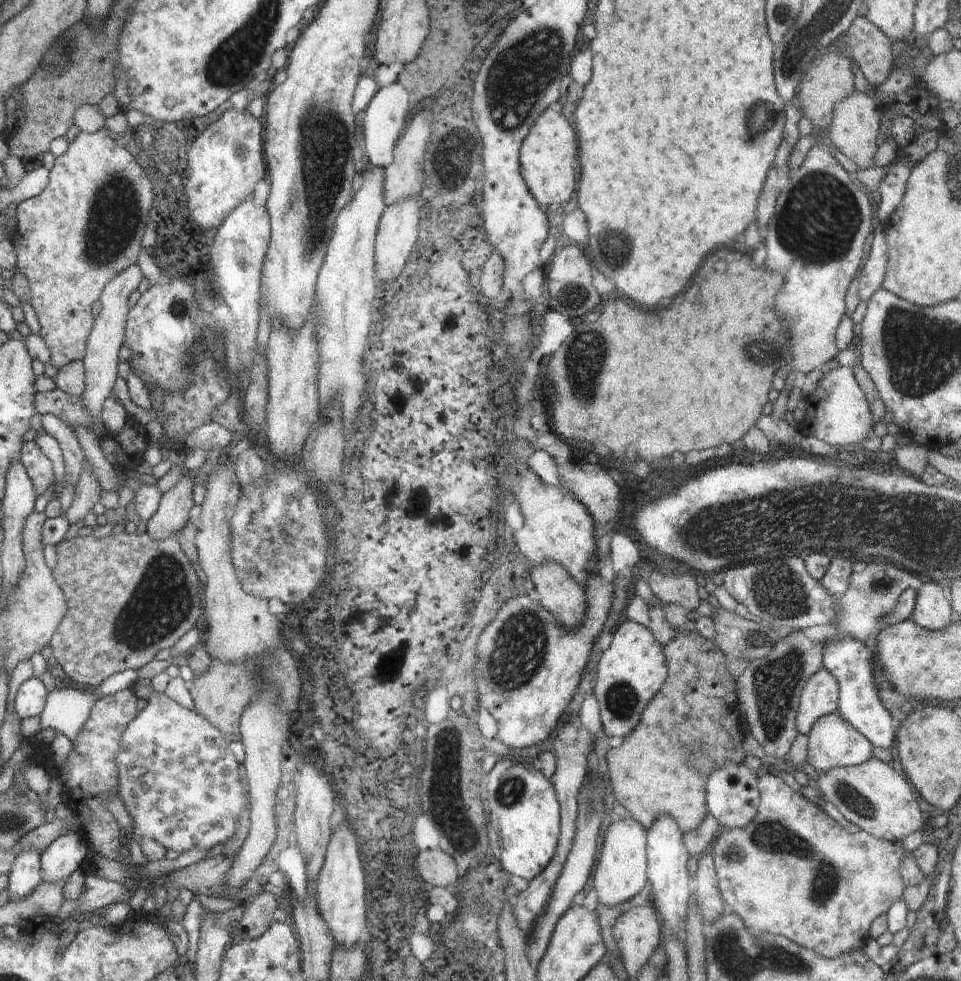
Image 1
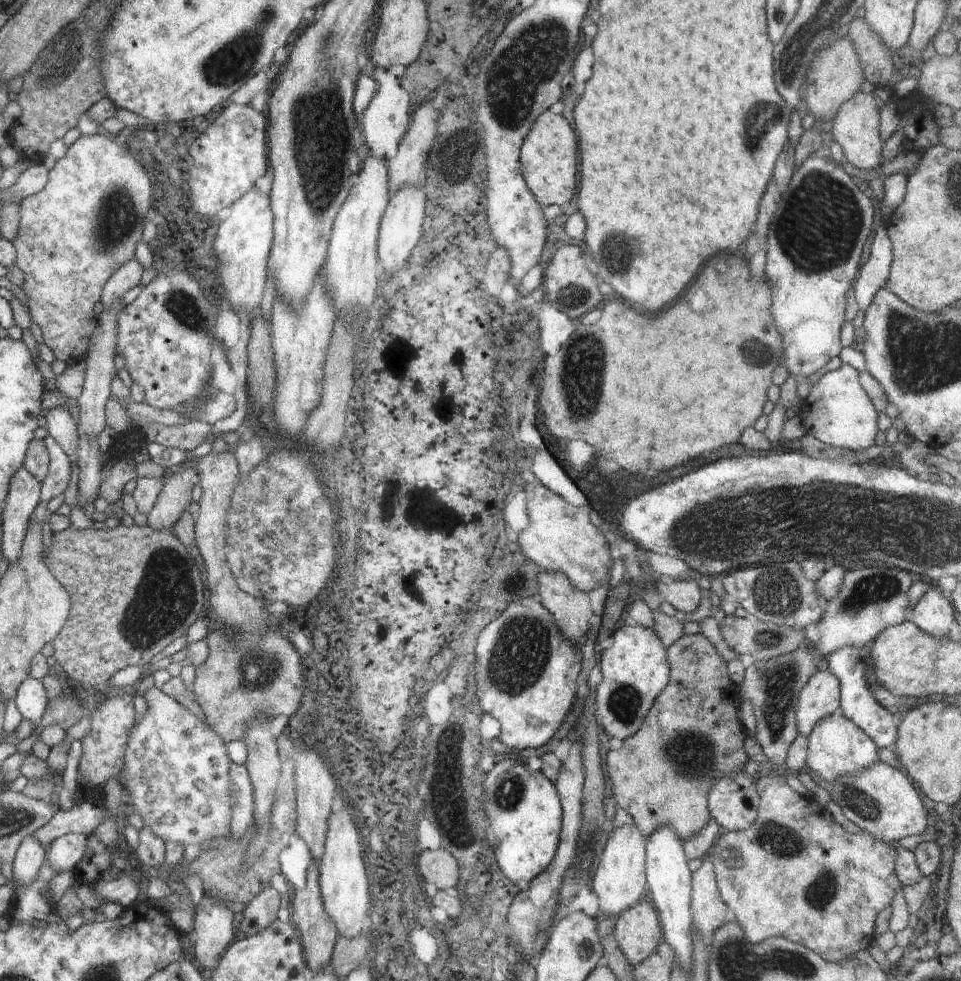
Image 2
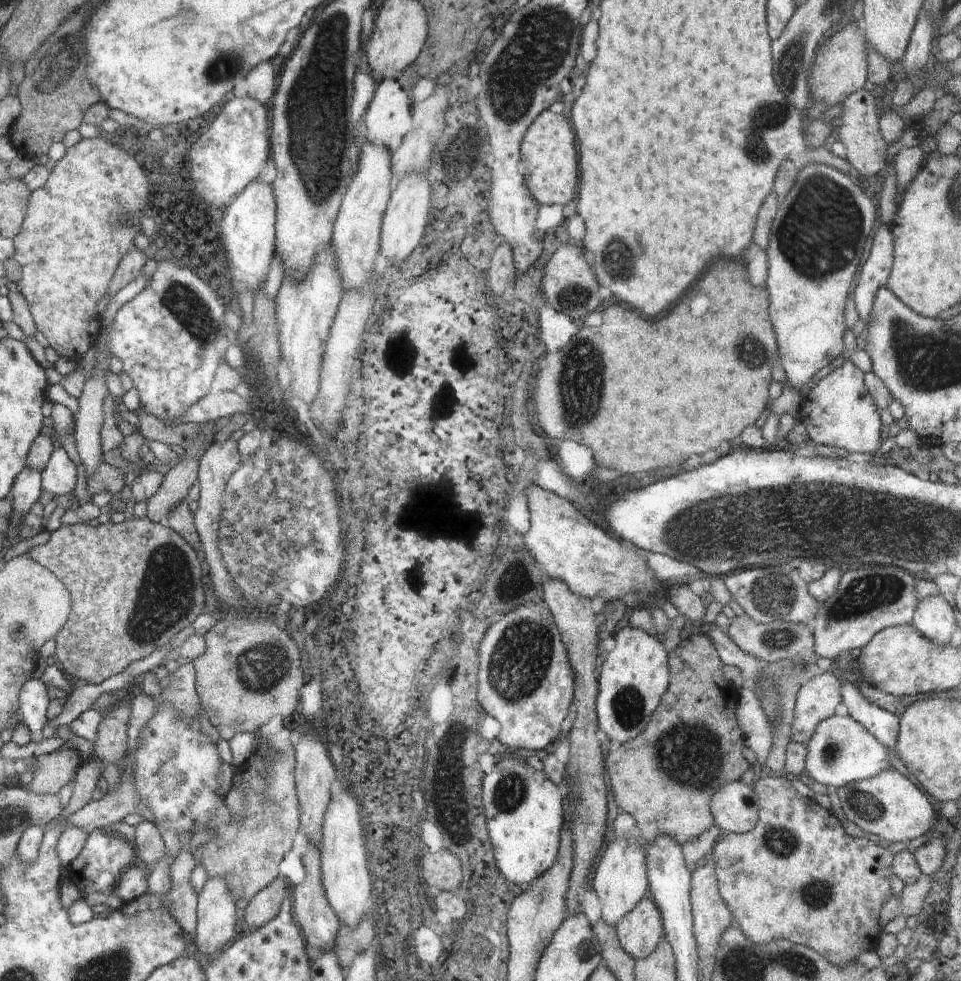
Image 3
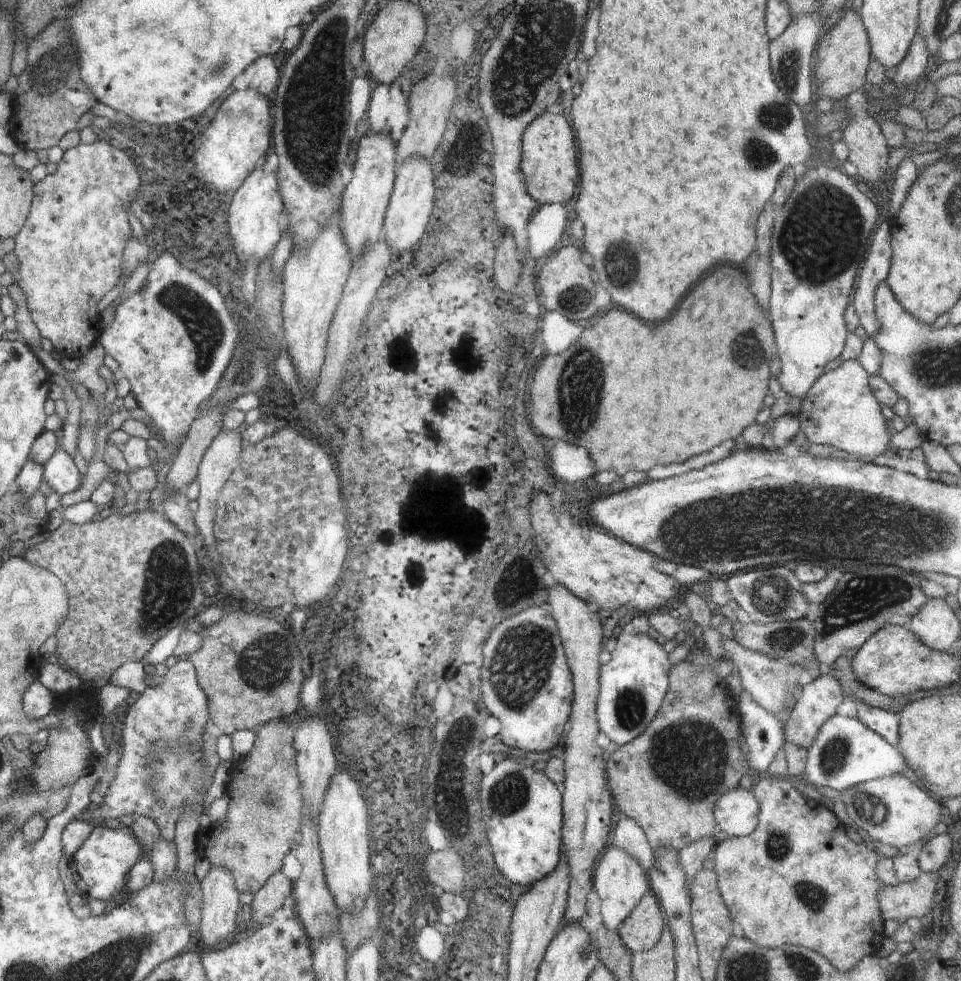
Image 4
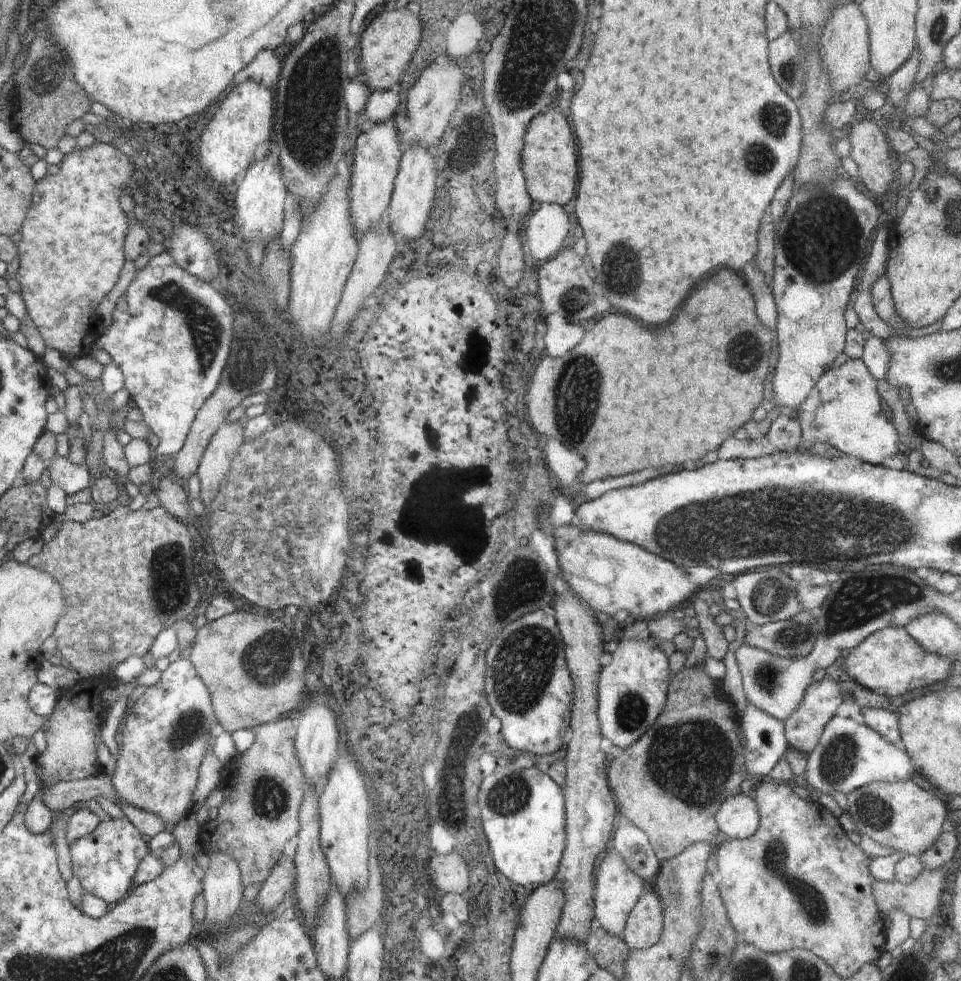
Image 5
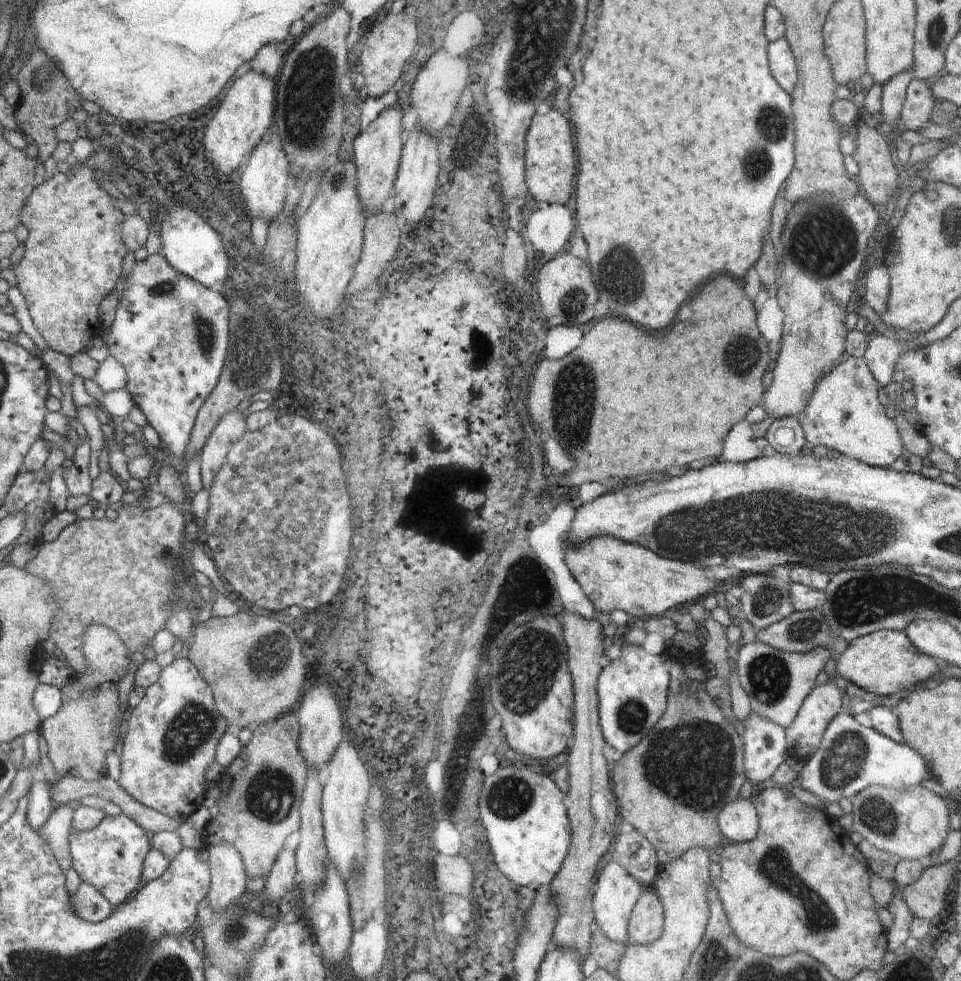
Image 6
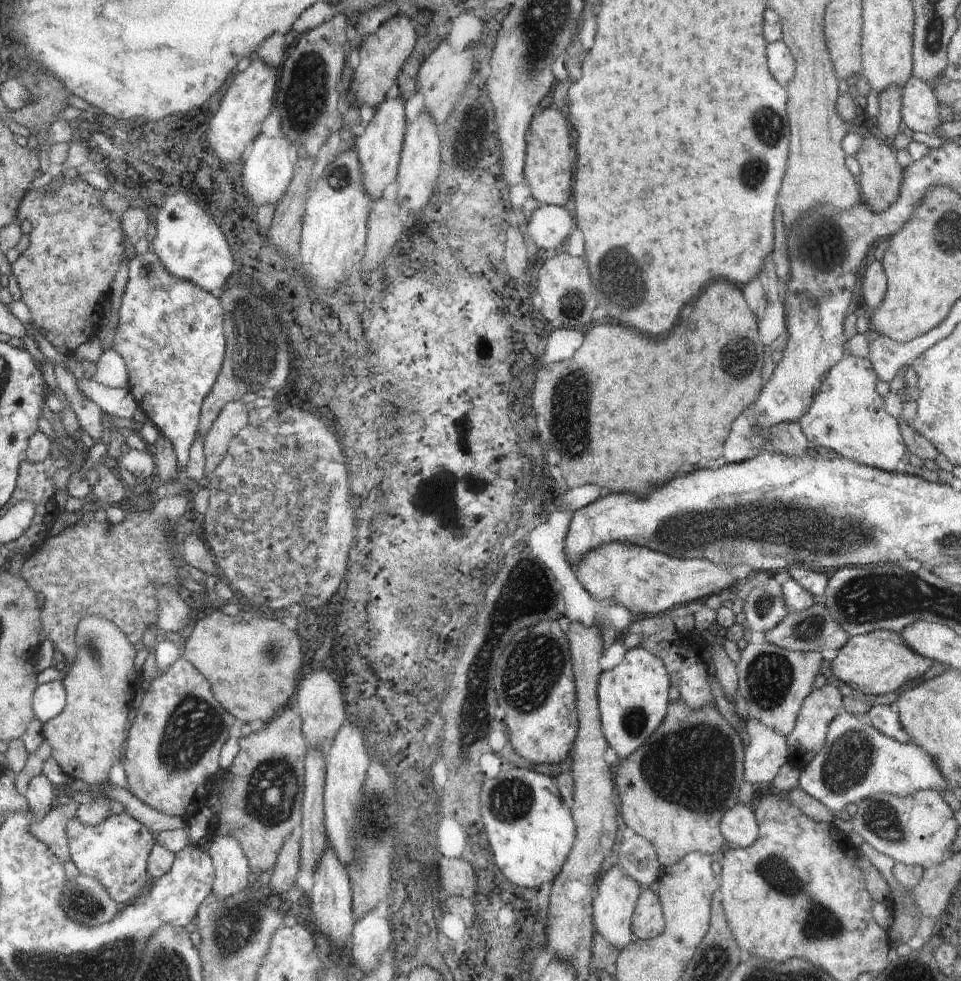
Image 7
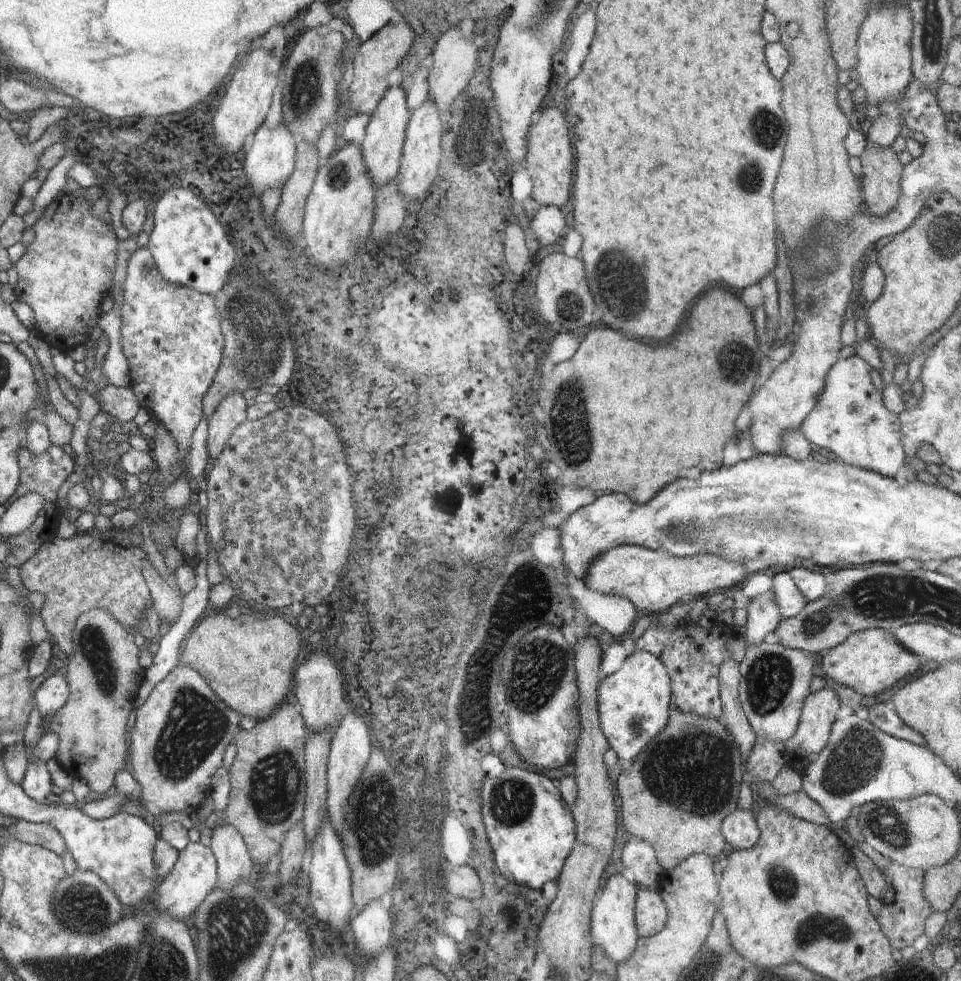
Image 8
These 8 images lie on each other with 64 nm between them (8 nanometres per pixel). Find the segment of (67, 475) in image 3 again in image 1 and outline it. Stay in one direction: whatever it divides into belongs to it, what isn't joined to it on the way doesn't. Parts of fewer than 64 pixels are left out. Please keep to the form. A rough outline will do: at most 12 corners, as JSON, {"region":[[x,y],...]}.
{"region":[[43,429],[34,444],[48,457],[54,482],[37,498],[34,512],[44,512],[48,502],[64,488],[64,458],[57,440]]}

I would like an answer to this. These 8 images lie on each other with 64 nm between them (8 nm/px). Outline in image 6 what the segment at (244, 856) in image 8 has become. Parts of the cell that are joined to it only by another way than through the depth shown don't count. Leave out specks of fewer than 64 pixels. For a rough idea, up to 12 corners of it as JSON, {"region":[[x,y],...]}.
{"region":[[236,846],[208,848],[206,899],[222,912],[246,890],[248,877]]}

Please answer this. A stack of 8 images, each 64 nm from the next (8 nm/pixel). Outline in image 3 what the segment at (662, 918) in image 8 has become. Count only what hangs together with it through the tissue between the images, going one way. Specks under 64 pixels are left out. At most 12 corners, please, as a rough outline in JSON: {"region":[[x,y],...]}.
{"region":[[649,896],[615,929],[635,959],[650,956],[665,936]]}

